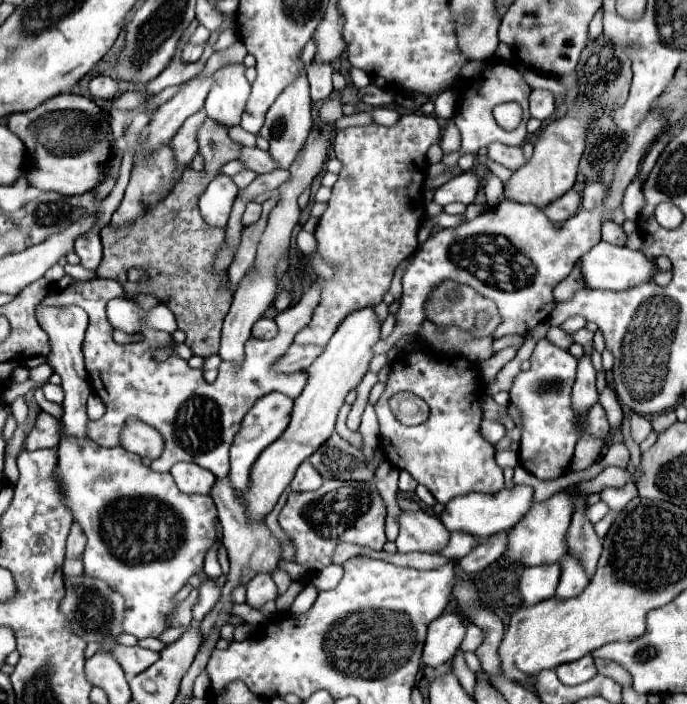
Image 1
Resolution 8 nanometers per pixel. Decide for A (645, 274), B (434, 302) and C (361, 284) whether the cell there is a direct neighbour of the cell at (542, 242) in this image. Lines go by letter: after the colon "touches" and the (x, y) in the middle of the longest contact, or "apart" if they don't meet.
A: touches (590, 249)
B: touches (474, 290)
C: touches (414, 251)

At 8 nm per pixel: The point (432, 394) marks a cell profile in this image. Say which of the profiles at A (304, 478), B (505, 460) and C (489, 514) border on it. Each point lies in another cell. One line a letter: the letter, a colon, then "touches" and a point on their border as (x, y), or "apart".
A: apart
B: touches (496, 461)
C: touches (473, 491)

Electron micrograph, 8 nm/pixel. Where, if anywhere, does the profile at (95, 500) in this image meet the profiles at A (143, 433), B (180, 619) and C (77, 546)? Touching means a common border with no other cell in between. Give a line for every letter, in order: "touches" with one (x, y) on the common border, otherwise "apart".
A: touches (130, 451)
B: touches (169, 614)
C: touches (84, 536)

